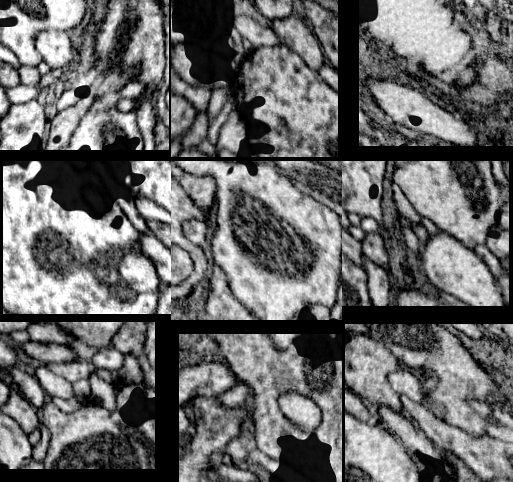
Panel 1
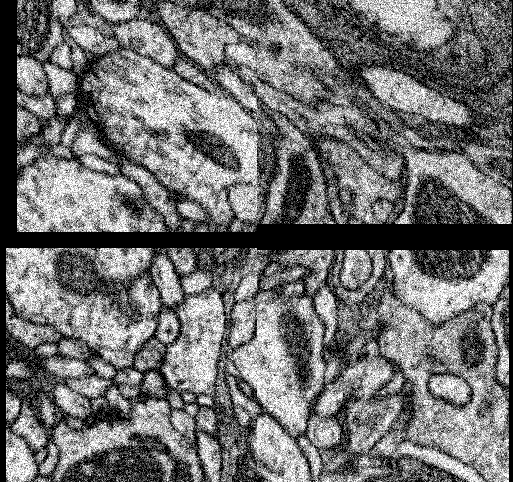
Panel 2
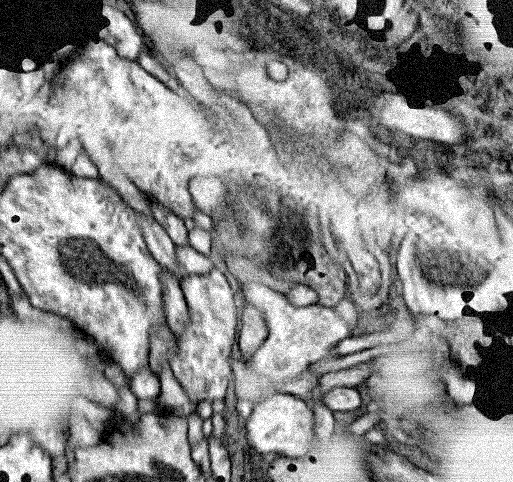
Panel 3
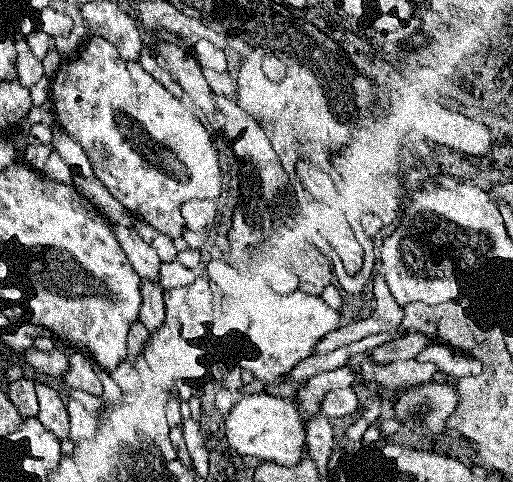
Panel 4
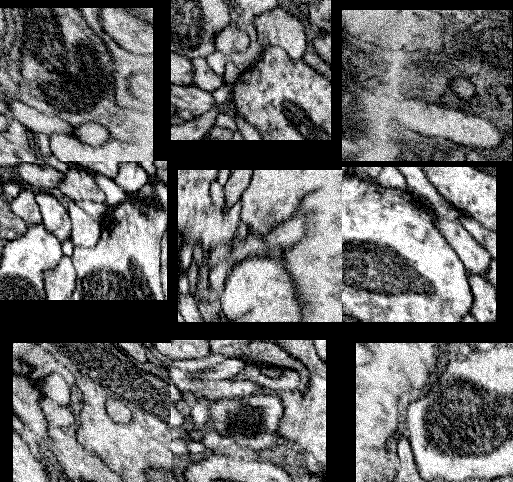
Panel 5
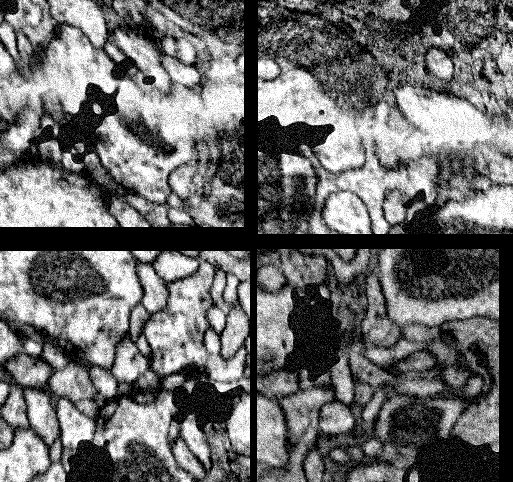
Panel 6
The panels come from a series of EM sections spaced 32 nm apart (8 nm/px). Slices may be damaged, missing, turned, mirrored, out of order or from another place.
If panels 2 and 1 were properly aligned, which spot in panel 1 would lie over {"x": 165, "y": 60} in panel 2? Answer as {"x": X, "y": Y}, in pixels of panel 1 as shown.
{"x": 311, "y": 61}

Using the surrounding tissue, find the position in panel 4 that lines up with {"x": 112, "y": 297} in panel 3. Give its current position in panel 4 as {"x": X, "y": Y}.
{"x": 91, "y": 309}

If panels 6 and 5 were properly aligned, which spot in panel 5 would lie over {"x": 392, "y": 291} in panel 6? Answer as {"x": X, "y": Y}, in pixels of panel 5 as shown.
{"x": 420, "y": 448}

